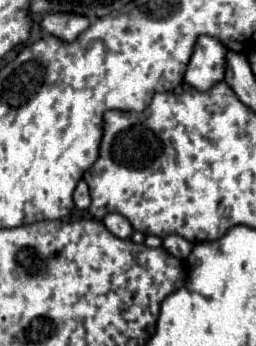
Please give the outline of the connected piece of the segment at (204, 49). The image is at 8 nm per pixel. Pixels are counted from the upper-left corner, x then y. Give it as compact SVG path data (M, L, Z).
M201 35L195 43L191 61L187 65L185 81L199 91L207 91L215 83L223 81L225 53L227 53L227 49L221 41L217 41L215 37L209 37L209 35Z

